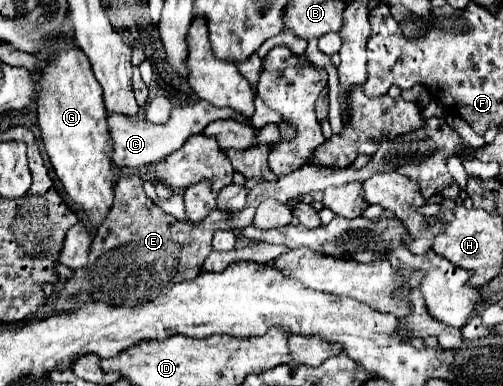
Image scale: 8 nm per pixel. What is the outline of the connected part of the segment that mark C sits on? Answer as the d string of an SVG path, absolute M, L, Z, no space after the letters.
M194 102L194 104L186 104L186 106L176 106L172 108L170 120L168 124L160 126L160 124L152 124L144 118L140 118L138 122L132 122L126 116L108 116L108 128L110 128L110 138L112 138L112 162L118 168L136 168L136 166L146 166L146 164L154 164L162 158L166 158L170 152L176 152L178 148L182 148L182 144L186 144L186 140L190 136L202 134L204 128L208 124L212 124L214 120L226 120L232 118L234 112L230 108L214 108L210 104Z

